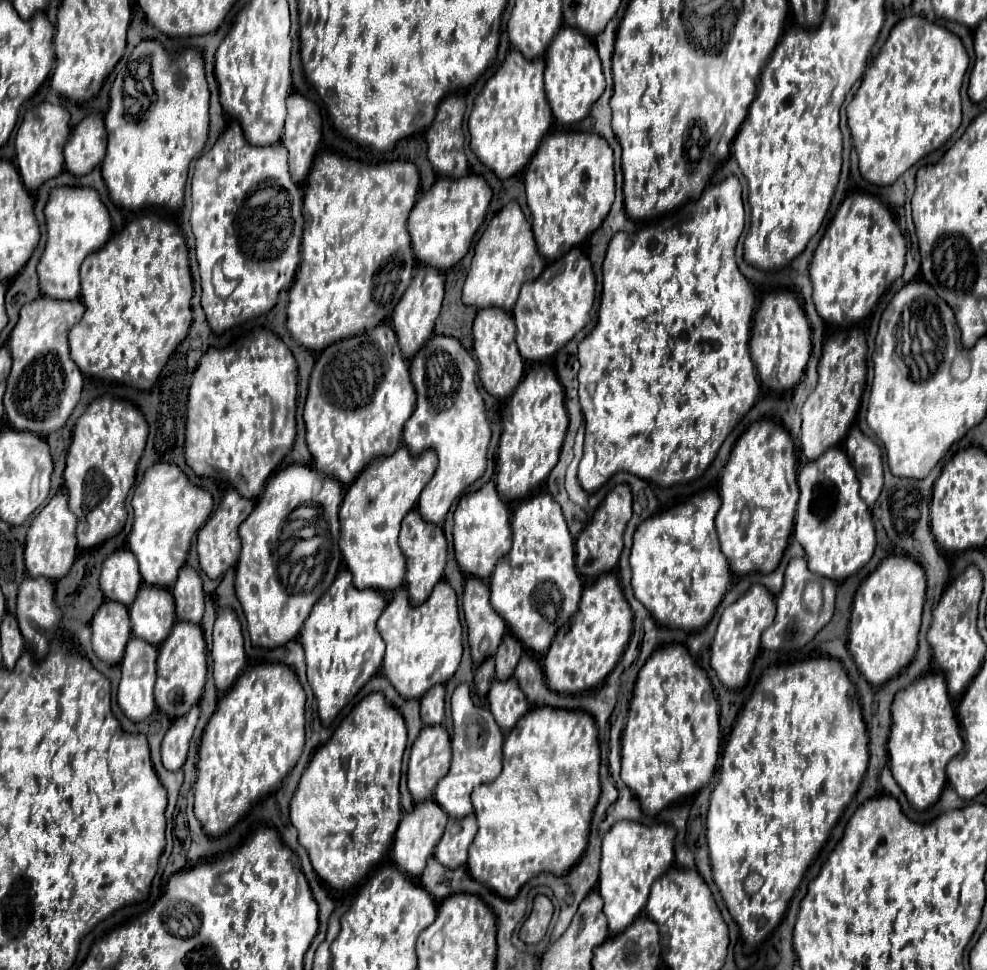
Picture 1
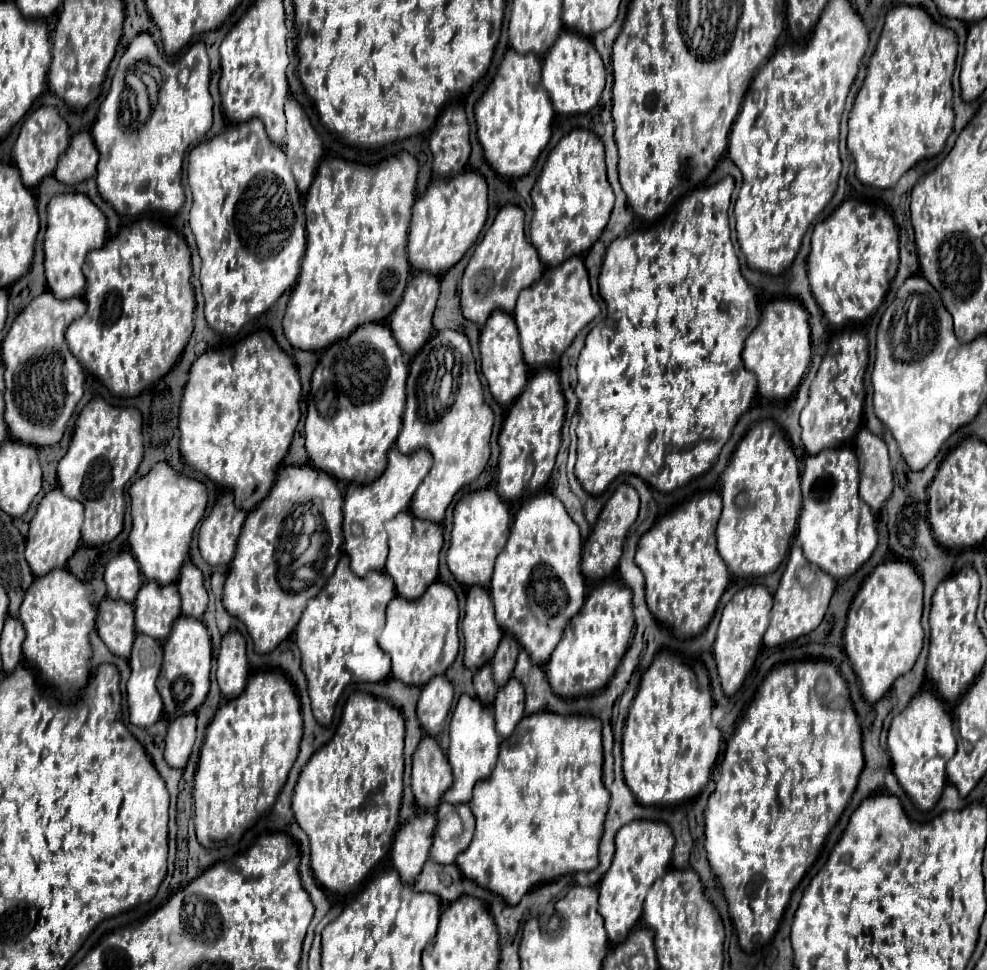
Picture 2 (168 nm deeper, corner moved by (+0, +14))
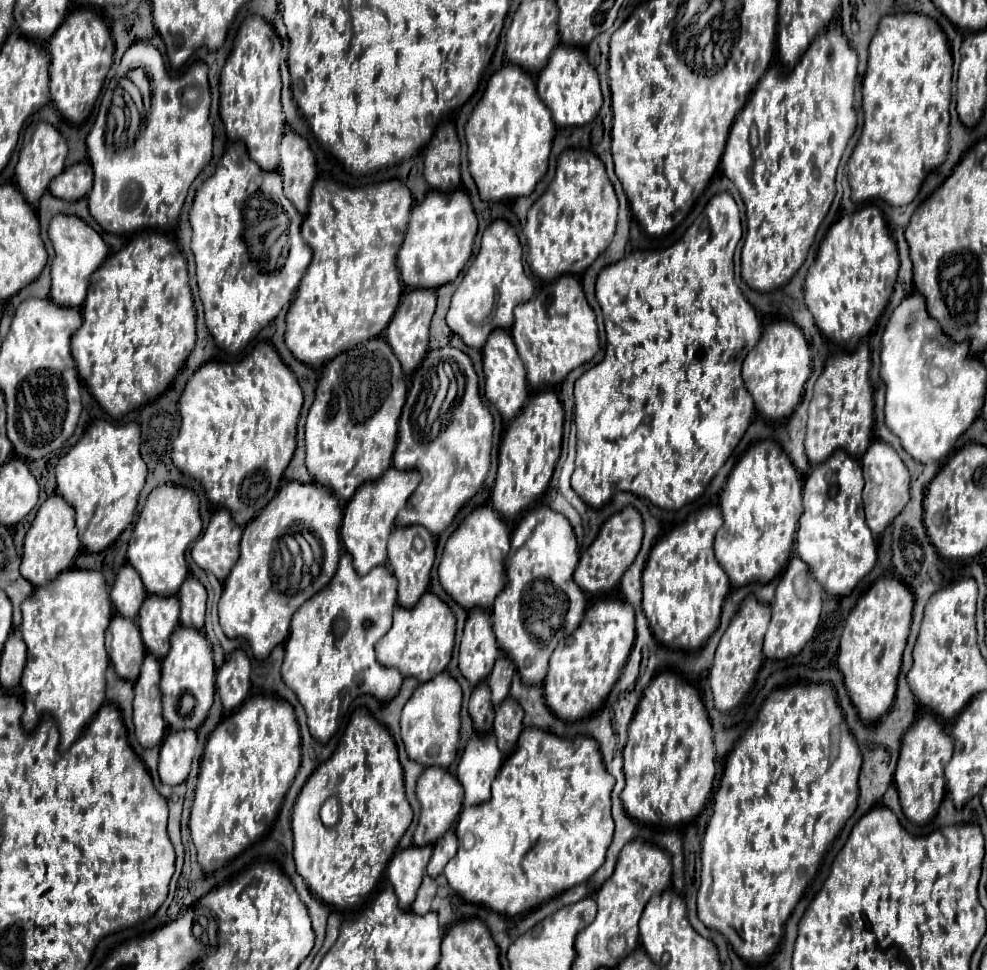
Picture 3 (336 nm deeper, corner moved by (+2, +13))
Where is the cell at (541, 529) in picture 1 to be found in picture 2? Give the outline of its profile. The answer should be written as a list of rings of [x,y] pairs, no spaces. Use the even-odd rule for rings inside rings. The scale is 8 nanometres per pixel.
[[[539,492],[525,500],[513,520],[509,540],[495,560],[491,598],[497,622],[509,630],[533,662],[549,660],[561,632],[585,602],[585,578],[581,574],[581,534],[561,500],[551,492]]]

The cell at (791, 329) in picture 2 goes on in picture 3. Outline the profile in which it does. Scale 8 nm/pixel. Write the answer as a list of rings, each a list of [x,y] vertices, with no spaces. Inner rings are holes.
[[[775,321],[771,325],[767,325],[757,347],[753,351],[749,351],[749,355],[743,361],[743,381],[745,381],[749,395],[755,401],[755,409],[757,409],[757,413],[761,413],[763,417],[773,419],[773,421],[787,419],[793,413],[793,409],[797,407],[797,403],[803,397],[809,375],[811,375],[811,349],[809,349],[809,343],[807,343],[803,331],[791,321]]]

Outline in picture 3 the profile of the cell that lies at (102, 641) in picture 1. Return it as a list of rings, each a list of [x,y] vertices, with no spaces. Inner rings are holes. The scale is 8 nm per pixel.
[[[115,615],[107,629],[105,645],[117,675],[131,683],[137,681],[137,673],[141,671],[141,661],[145,659],[147,653],[137,623],[125,619],[123,615]]]

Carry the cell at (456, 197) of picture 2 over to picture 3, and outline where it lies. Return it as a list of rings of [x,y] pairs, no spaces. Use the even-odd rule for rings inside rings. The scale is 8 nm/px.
[[[463,189],[451,193],[429,191],[425,201],[413,207],[405,241],[397,253],[401,281],[411,289],[437,289],[453,281],[471,257],[475,233],[477,217],[473,213],[469,195]]]

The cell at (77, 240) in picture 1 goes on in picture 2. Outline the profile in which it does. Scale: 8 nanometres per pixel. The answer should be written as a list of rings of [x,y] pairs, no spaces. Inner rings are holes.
[[[57,194],[47,204],[47,212],[49,212],[49,228],[47,228],[47,234],[45,234],[45,276],[47,276],[47,286],[59,298],[81,296],[83,290],[85,290],[85,274],[83,274],[85,256],[87,256],[89,250],[103,246],[103,242],[107,238],[107,218],[99,210],[99,206],[89,200],[87,194]]]

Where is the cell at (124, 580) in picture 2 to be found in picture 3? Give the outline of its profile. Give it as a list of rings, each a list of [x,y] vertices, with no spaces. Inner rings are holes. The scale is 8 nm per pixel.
[[[131,565],[121,567],[111,589],[111,601],[115,611],[127,619],[137,619],[137,613],[145,597],[147,593],[145,587],[141,585],[139,573]]]

